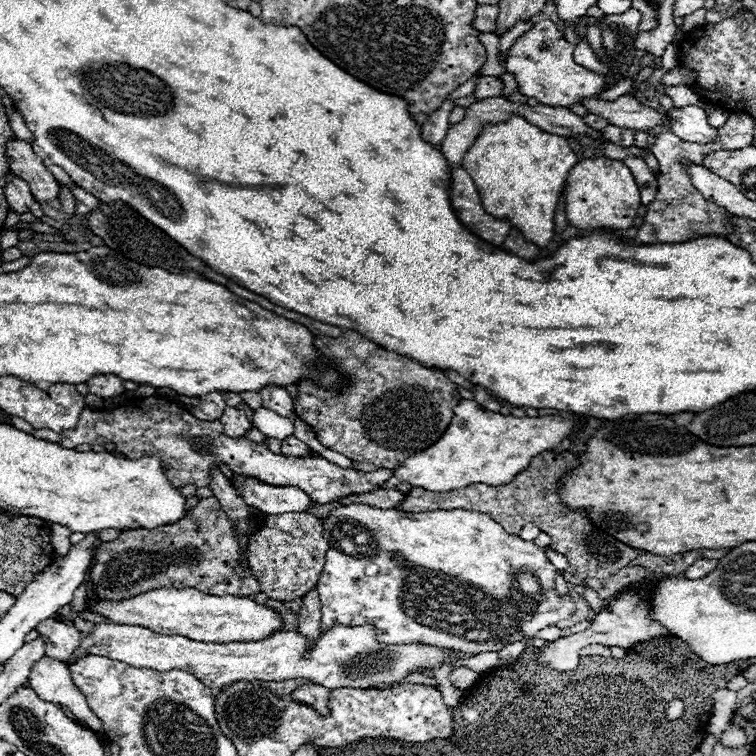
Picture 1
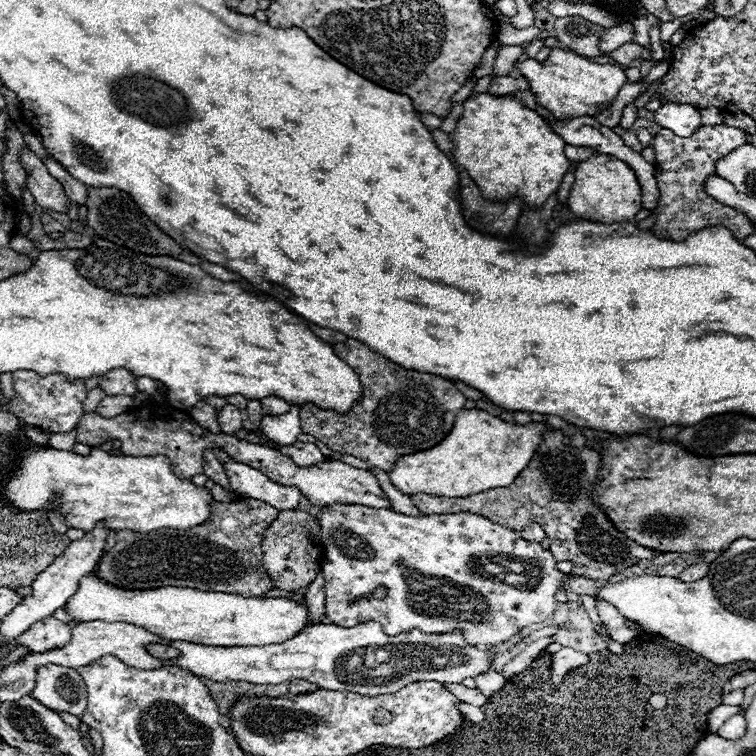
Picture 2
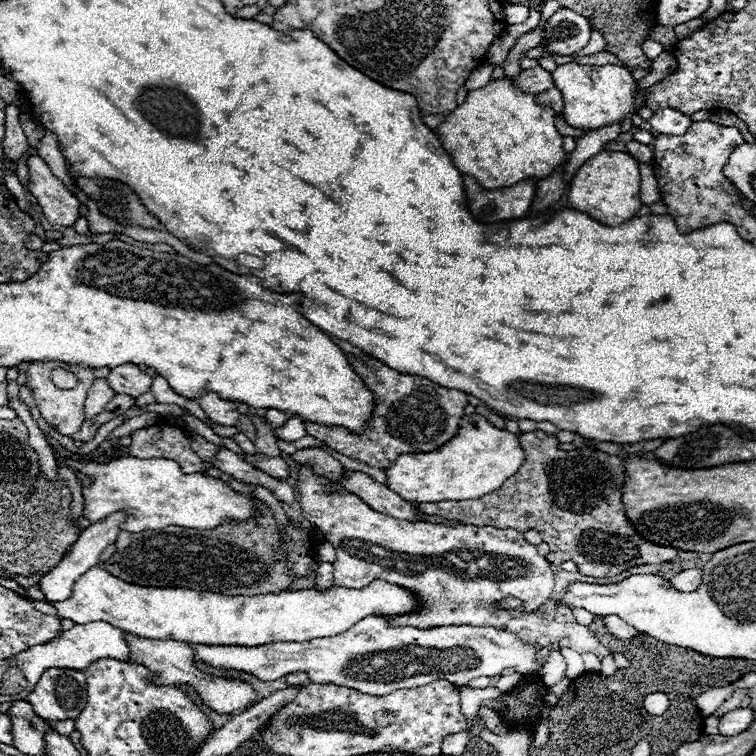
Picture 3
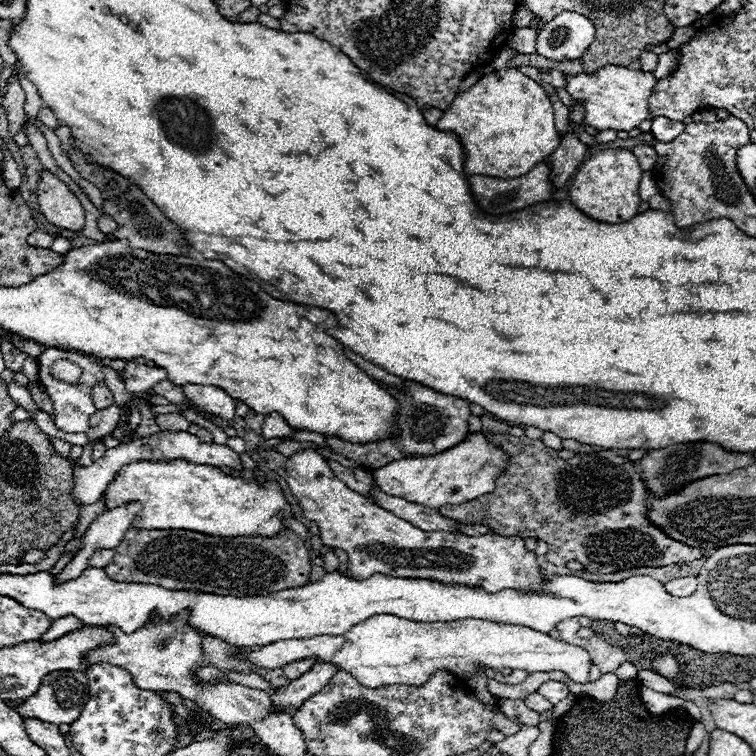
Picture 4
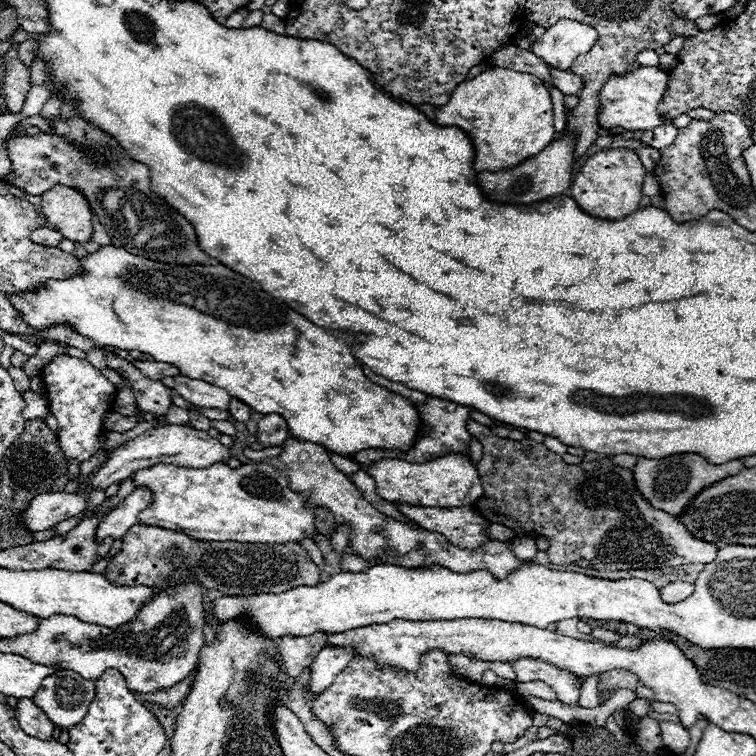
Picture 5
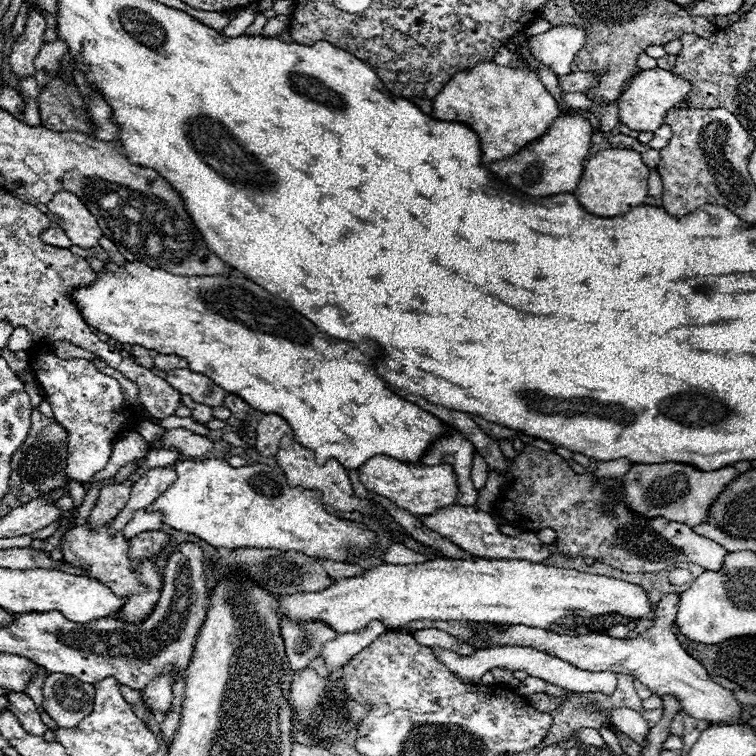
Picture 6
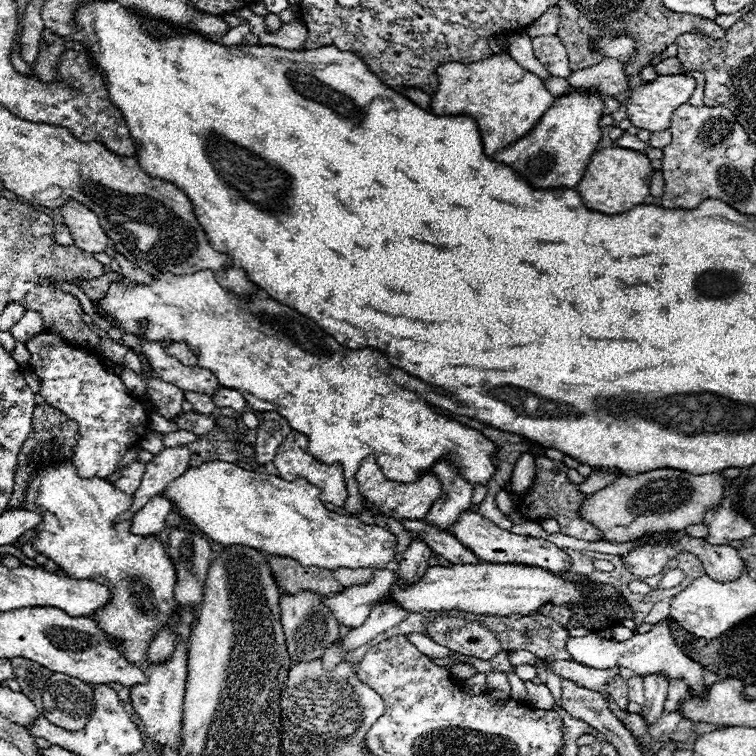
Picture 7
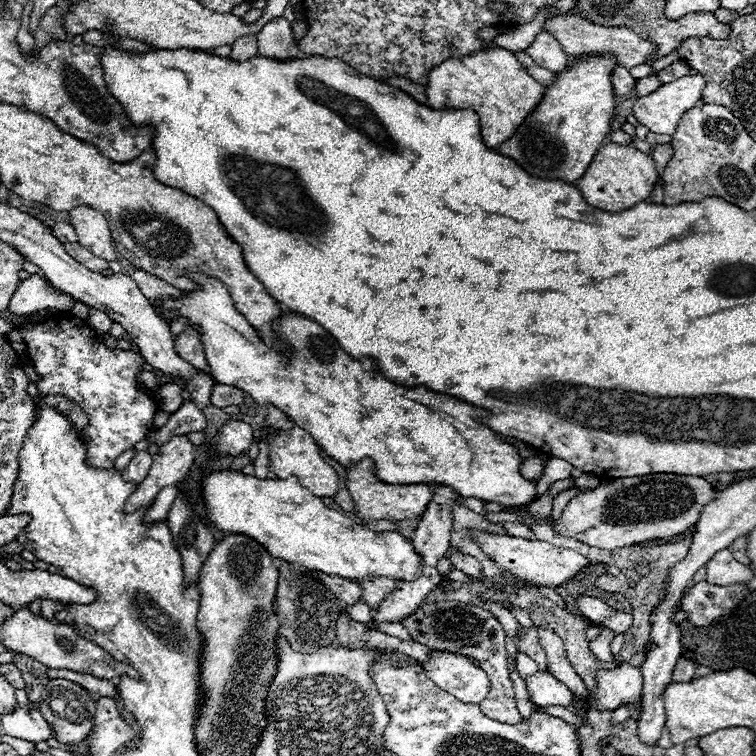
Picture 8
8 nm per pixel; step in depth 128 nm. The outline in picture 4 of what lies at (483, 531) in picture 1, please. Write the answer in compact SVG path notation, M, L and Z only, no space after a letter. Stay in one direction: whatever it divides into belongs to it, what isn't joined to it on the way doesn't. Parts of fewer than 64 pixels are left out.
M300 450L286 462L286 482L298 500L304 518L318 522L320 540L344 550L350 558L350 576L364 580L376 572L404 578L432 578L482 586L486 592L504 588L532 592L542 582L536 554L524 548L520 536L464 536L450 532L424 532L392 512L372 504L334 476L318 450Z

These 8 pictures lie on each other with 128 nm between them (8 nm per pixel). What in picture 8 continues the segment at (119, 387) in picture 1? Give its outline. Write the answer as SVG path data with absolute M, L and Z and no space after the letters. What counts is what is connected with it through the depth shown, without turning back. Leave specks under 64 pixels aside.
M190 326L176 336L174 348L194 368L208 370L208 362L206 362L206 356L204 356L204 346L200 342L200 332L198 332L196 326Z

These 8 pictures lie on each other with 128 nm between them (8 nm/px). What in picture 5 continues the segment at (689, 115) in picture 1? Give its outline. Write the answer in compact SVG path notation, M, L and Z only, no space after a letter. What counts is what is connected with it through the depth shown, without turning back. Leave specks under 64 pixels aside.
M660 124L660 126L656 126L652 132L654 132L654 140L650 142L650 146L660 150L660 148L666 148L668 144L672 144L672 142L676 140L678 128L674 128L674 126L670 126L670 124Z

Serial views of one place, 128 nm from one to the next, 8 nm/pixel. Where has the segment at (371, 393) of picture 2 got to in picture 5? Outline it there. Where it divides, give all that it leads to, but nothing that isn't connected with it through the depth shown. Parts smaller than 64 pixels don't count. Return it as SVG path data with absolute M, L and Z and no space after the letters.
M430 398L428 404L418 406L420 418L422 418L422 428L416 436L416 444L408 452L392 452L392 450L362 450L354 456L358 464L372 464L382 458L400 458L406 462L430 462L448 454L468 454L468 444L470 444L470 434L466 430L466 420L470 418L468 408L460 404L452 404L450 400L440 400L440 398Z

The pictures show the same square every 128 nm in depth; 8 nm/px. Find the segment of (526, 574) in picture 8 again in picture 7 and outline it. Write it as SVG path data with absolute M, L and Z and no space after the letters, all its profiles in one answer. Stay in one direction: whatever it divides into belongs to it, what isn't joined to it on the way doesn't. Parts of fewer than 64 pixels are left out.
M462 512L456 524L452 526L450 534L456 536L462 544L466 544L466 548L472 550L476 556L480 556L480 560L484 562L494 562L494 564L510 562L510 564L520 564L520 566L538 566L556 574L564 574L572 566L570 556L562 548L554 546L552 542L542 540L542 538L518 536L508 530L502 530L490 520L486 520L484 516L480 516L478 512Z

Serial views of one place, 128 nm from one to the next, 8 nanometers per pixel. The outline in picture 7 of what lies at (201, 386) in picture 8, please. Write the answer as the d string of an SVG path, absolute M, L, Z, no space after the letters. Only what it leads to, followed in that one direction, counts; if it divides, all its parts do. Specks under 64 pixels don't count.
M184 392L186 394L186 400L192 402L192 408L196 412L204 412L204 414L214 414L218 408L214 406L212 398L208 394L200 394L200 392Z

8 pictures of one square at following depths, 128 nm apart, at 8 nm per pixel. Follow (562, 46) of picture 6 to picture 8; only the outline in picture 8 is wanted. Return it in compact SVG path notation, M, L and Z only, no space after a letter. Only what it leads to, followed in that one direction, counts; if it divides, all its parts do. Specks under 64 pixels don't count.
M540 32L536 40L526 48L526 54L542 68L558 74L568 66L568 54L560 48L560 44L554 40L552 34Z

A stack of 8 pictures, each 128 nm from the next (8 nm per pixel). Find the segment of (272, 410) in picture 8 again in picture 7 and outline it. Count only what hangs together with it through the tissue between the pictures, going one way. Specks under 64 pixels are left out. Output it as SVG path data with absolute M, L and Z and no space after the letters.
M266 412L264 414L264 418L260 420L260 426L258 426L258 438L256 438L256 446L254 446L256 462L260 466L274 460L280 442L284 440L284 436L290 430L292 428L290 428L290 424L284 416L280 416L276 412Z

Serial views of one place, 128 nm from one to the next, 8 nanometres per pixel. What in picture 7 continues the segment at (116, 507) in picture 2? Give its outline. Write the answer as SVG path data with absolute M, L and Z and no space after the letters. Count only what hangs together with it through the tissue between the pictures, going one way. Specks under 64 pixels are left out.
M208 462L200 468L188 468L180 480L172 482L164 496L180 508L180 514L194 522L208 538L222 546L230 544L244 544L250 548L258 548L266 554L278 554L286 558L294 558L304 566L318 566L318 568L386 568L390 562L396 560L396 536L380 526L366 526L360 524L354 516L340 516L324 508L322 500L318 498L320 490L306 482L304 478L296 478L286 482L274 474L260 474L248 472L228 462Z

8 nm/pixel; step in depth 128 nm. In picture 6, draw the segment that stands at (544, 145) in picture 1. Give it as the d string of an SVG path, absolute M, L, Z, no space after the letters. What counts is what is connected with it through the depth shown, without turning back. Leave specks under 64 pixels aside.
M480 62L470 70L452 76L452 80L440 90L440 96L432 100L432 108L434 118L462 122L480 136L484 164L516 154L524 144L542 136L560 114L558 102L534 72L494 62Z

